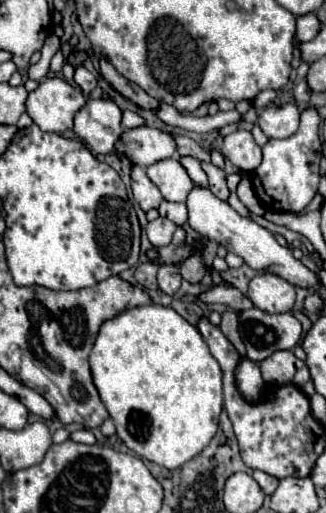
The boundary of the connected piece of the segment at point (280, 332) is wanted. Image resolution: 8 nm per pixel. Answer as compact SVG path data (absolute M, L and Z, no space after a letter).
M254 307L254 309L240 313L240 337L246 347L246 357L254 363L260 363L276 351L292 351L298 345L298 341L302 339L302 325L290 311L280 313L280 315L270 315L266 311Z

